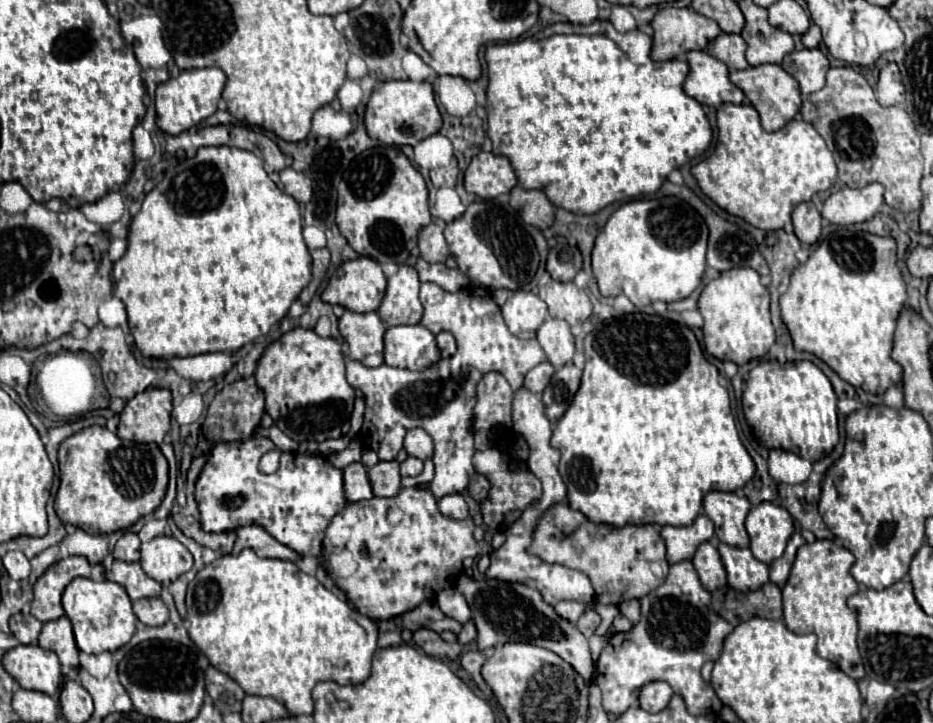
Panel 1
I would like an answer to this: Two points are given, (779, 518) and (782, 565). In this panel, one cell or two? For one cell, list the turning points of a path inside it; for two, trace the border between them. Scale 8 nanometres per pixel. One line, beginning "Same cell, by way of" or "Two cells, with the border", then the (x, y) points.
Two cells, with the border (769, 564), (772, 564), (772, 561), (775, 561), (784, 554), (786, 545), (797, 528)

